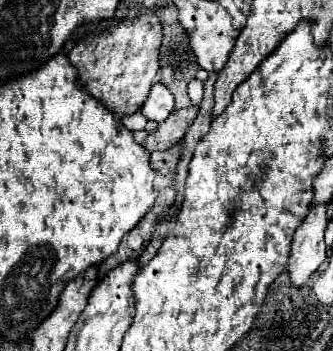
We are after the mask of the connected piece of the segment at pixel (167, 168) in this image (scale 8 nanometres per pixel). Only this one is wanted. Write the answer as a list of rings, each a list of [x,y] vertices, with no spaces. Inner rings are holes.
[[[177,143],[173,149],[169,151],[157,151],[157,153],[151,153],[151,163],[153,163],[153,169],[159,171],[159,173],[175,173],[175,165],[177,161],[181,159],[181,145]]]

